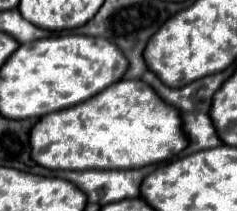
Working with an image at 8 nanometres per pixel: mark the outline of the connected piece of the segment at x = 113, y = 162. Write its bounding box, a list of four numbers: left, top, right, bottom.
[31,79,185,169]

